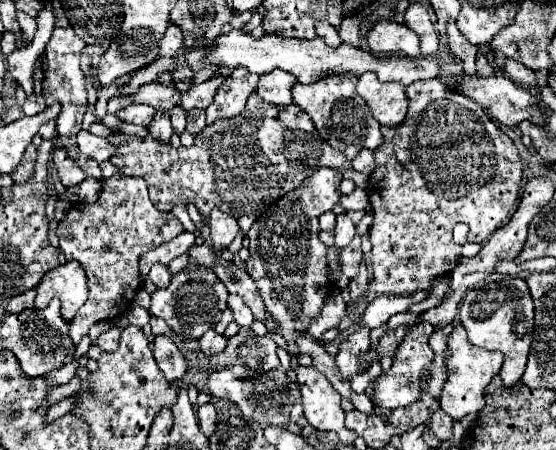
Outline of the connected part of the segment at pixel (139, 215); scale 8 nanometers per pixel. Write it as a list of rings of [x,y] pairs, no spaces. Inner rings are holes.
[[[114,173],[102,183],[104,187],[96,203],[74,203],[56,227],[64,257],[78,261],[88,275],[90,297],[70,321],[70,339],[76,345],[96,321],[110,319],[120,309],[120,301],[122,311],[130,307],[130,301],[140,289],[138,261],[142,253],[184,231],[182,223],[172,213],[160,213],[152,205],[142,179]]]

